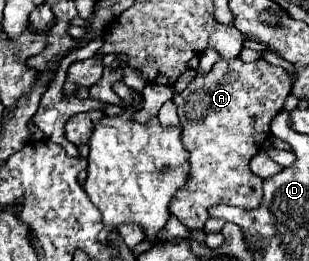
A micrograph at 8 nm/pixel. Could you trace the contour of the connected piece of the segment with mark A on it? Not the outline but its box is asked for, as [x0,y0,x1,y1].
[170,58,292,228]

